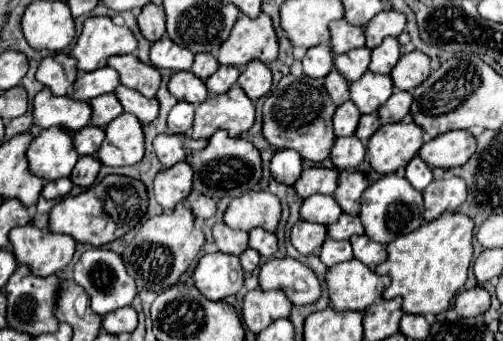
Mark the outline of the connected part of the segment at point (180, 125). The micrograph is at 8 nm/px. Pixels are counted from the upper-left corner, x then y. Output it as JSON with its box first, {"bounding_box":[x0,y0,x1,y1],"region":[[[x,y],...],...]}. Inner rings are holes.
{"bounding_box":[168,101,194,133],"region":[[[180,101],[168,115],[168,133],[188,133],[188,129],[192,129],[192,117],[194,105]]]}

